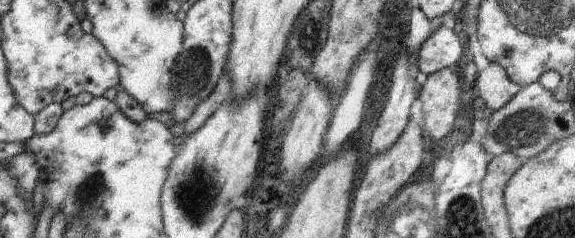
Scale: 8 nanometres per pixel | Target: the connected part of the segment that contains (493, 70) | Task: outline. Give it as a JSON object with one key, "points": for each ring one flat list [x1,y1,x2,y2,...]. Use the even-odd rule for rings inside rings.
{"points":[[490,63,476,78,475,88,479,97,491,110,503,108,521,89,517,83,509,80,506,70,497,63]]}

